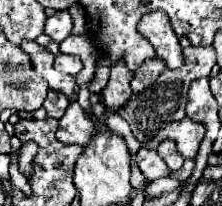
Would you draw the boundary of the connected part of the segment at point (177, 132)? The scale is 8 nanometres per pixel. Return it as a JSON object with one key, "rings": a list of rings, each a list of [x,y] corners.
{"rings":[[[184,117],[182,121],[174,121],[166,129],[162,129],[158,133],[156,141],[148,141],[148,145],[144,145],[144,147],[146,149],[156,149],[160,141],[172,139],[172,141],[176,141],[178,151],[184,159],[194,159],[204,135],[206,135],[206,127],[202,123],[198,123],[190,117]]]}

